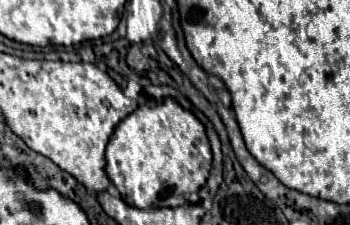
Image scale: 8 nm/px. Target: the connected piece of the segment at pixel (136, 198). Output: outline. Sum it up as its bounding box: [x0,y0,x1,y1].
[105,100,211,206]

